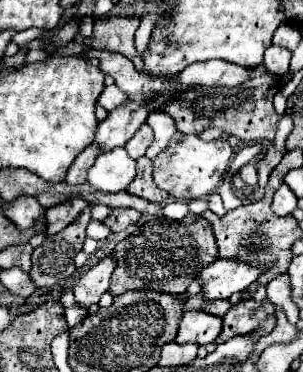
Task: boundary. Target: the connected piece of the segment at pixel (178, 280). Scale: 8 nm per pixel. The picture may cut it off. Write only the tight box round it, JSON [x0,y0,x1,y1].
[109,214,217,296]

